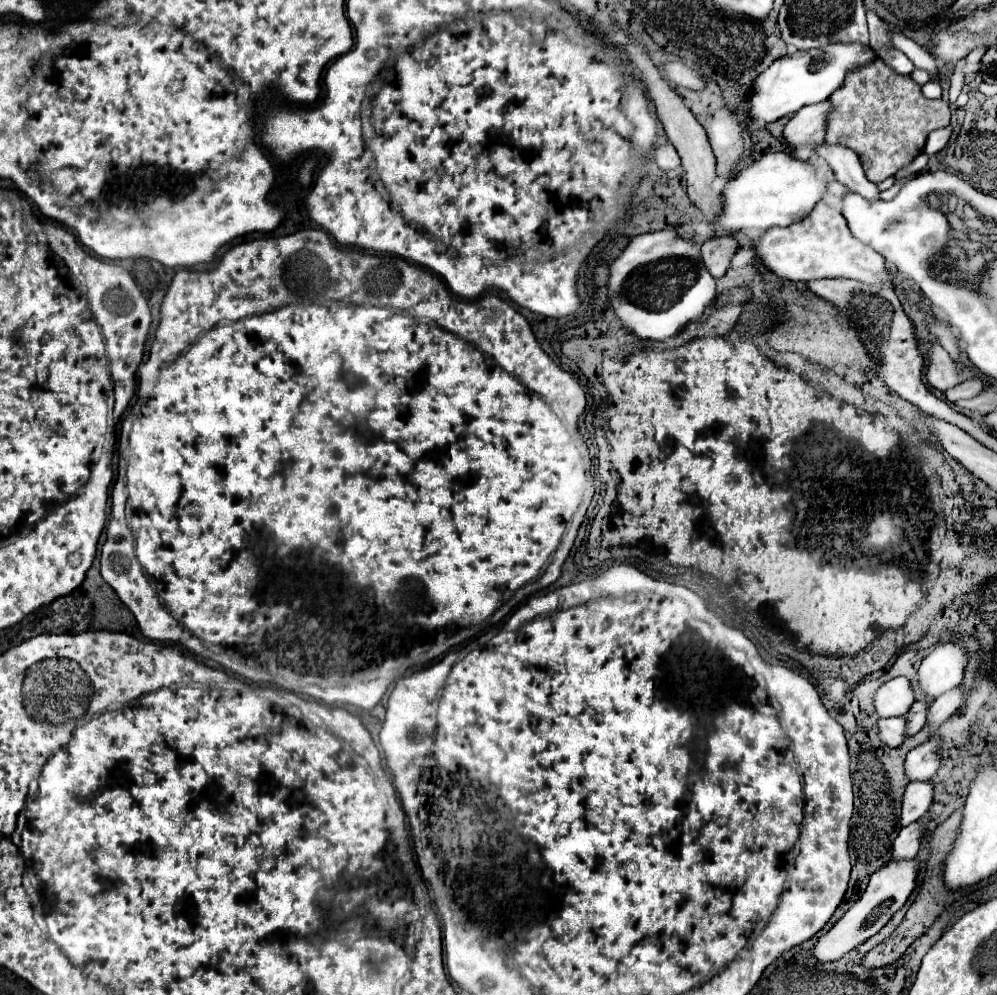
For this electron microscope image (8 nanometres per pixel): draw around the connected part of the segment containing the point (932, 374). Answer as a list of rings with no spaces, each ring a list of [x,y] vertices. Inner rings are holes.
[[[930,344],[924,370],[926,370],[926,382],[936,390],[948,390],[964,380],[976,378],[976,374],[972,370],[956,368],[952,364],[948,352],[944,352],[944,348],[940,348],[940,344]]]

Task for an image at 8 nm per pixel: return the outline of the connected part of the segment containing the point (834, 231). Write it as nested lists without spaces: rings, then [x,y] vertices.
[[[824,200],[804,220],[786,228],[774,226],[756,238],[752,246],[758,262],[782,280],[810,282],[818,278],[854,278],[866,284],[892,282],[884,258],[868,244],[854,238],[848,232],[844,216],[836,208],[830,208]]]

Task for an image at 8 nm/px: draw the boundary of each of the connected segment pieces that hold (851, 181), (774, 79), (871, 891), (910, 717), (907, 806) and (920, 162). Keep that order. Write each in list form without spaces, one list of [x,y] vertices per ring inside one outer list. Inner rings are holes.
[[[820,144],[820,146],[816,146],[816,152],[826,158],[826,162],[834,170],[836,180],[842,182],[848,190],[858,192],[866,200],[880,200],[878,186],[872,184],[866,178],[864,170],[862,170],[862,164],[860,164],[858,156],[852,150],[848,150],[844,146],[826,146],[826,144]]]
[[[830,44],[818,50],[802,50],[778,58],[766,72],[754,80],[752,94],[748,96],[748,116],[752,120],[776,122],[782,116],[798,112],[802,106],[818,104],[838,90],[848,70],[864,66],[876,58],[874,50],[858,44]]]
[[[904,860],[904,862],[888,862],[886,866],[878,868],[868,882],[868,888],[864,890],[862,898],[848,910],[844,916],[816,942],[816,946],[810,950],[810,956],[818,962],[834,962],[842,958],[846,952],[854,950],[858,944],[866,942],[872,938],[884,924],[904,906],[908,900],[910,892],[916,886],[916,870],[918,870],[918,860]]]
[[[914,702],[912,704],[912,708],[906,714],[906,736],[914,736],[916,732],[920,732],[924,728],[926,710],[928,710],[926,702]]]
[[[920,782],[920,784],[908,784],[902,796],[902,814],[900,814],[900,826],[908,826],[916,820],[920,820],[928,804],[932,802],[932,784]]]
[[[922,152],[908,166],[901,169],[894,178],[898,180],[919,174],[927,165],[928,160],[929,156],[925,152]]]

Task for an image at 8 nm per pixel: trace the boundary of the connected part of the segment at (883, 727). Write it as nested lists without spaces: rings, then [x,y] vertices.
[[[880,718],[878,736],[890,748],[900,746],[904,742],[904,718]]]

